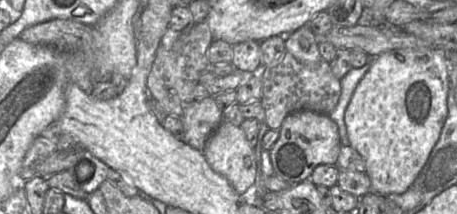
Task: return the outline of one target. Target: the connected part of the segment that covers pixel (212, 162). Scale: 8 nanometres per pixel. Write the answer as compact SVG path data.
M223 120L207 140L202 153L211 168L225 177L233 189L243 197L256 180L257 164L255 150L256 147L251 147L240 126Z

